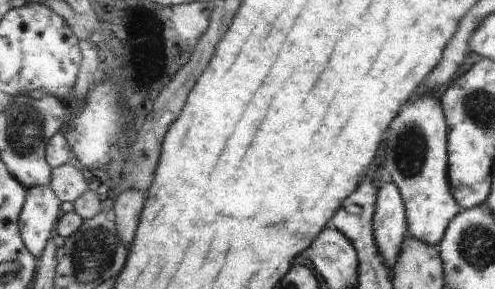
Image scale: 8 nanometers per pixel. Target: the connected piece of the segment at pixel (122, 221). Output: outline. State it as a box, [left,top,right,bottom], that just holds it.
[114,189,145,247]

